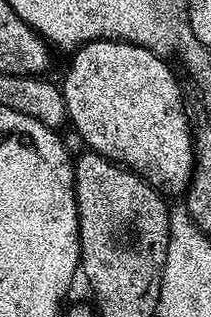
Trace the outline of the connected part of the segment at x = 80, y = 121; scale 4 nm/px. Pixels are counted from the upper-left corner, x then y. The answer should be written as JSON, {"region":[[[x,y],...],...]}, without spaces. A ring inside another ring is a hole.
{"region":[[[101,38],[95,42],[86,42],[83,46],[79,46],[77,50],[69,55],[70,67],[66,70],[66,75],[60,78],[62,87],[62,95],[64,96],[64,104],[66,105],[66,117],[69,125],[74,125],[74,130],[87,142],[89,149],[96,154],[102,154],[105,158],[110,158],[113,162],[120,166],[125,166],[128,170],[133,170],[146,183],[163,195],[170,194],[181,195],[185,191],[186,185],[190,182],[190,173],[194,171],[194,135],[192,133],[192,118],[188,113],[188,106],[182,103],[182,90],[178,87],[178,78],[170,71],[171,63],[165,58],[156,57],[151,50],[143,46],[137,46],[131,42],[113,42],[111,38]],[[98,101],[102,101],[102,106],[106,111],[101,114],[97,110]]]}

